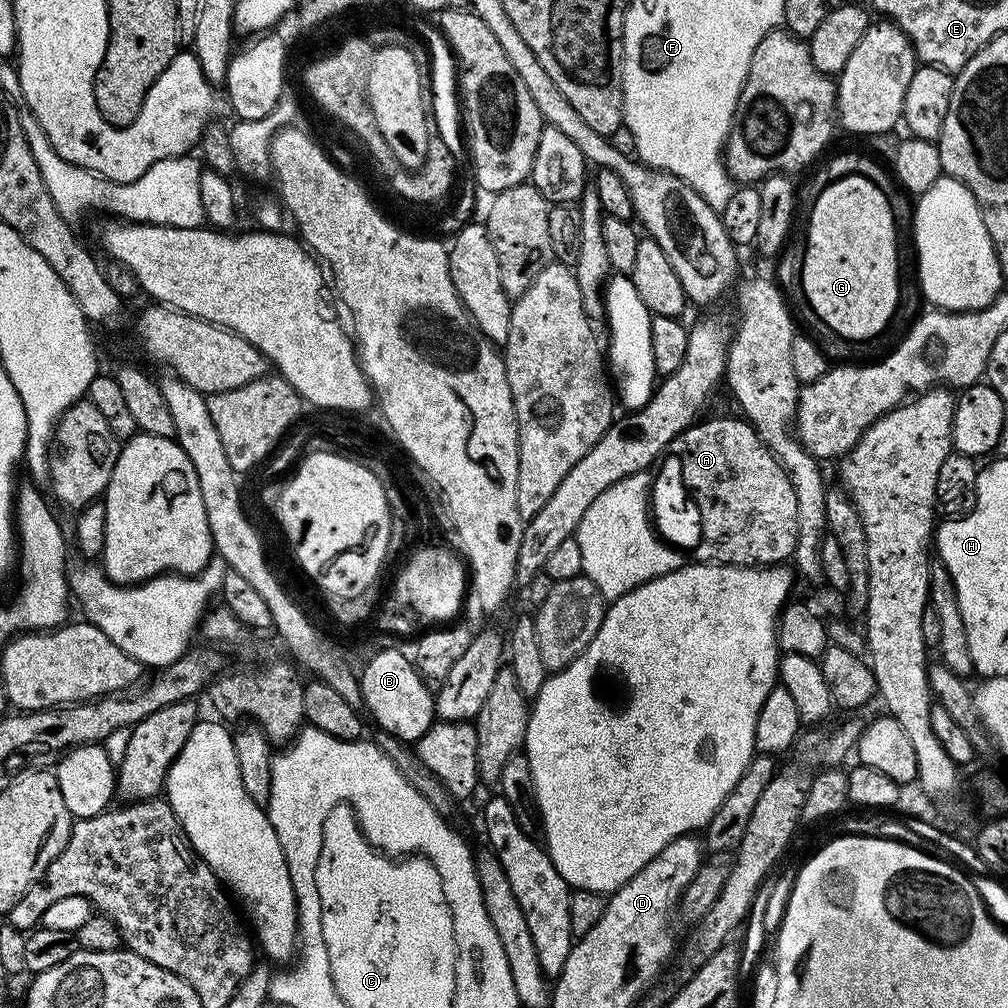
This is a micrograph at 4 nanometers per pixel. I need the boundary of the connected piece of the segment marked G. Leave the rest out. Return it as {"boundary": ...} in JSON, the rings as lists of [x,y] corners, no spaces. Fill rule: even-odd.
{"boundary":[[[843,176],[827,184],[811,201],[812,217],[808,220],[808,249],[804,252],[802,273],[804,293],[822,322],[848,342],[878,335],[891,322],[900,300],[901,257],[896,243],[896,219],[892,216],[888,192],[878,185],[876,180],[867,180],[865,176]]]}

